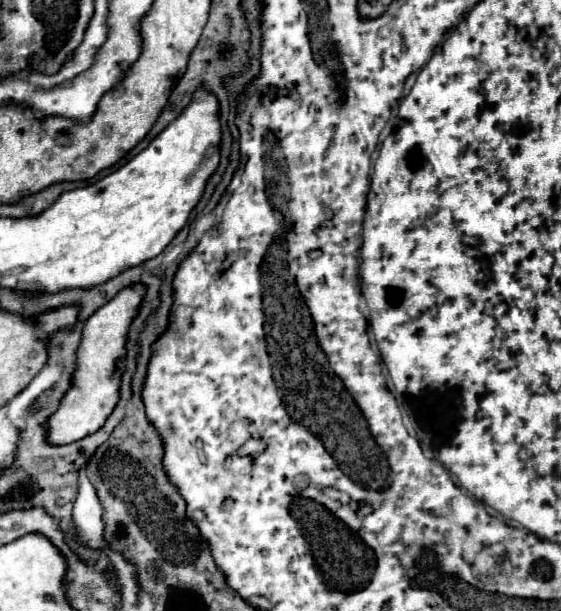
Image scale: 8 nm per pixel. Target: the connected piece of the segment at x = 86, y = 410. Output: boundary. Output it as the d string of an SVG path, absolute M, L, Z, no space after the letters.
M143 283L121 289L107 305L103 305L89 317L83 329L83 339L81 339L79 353L77 353L79 365L73 377L73 389L63 397L61 407L47 421L47 429L49 429L47 439L53 445L65 445L65 443L79 441L87 435L93 435L105 425L107 417L117 407L121 381L113 381L113 375L117 371L117 361L125 357L127 353L129 325L137 317L143 305L145 293L147 293L147 287Z

